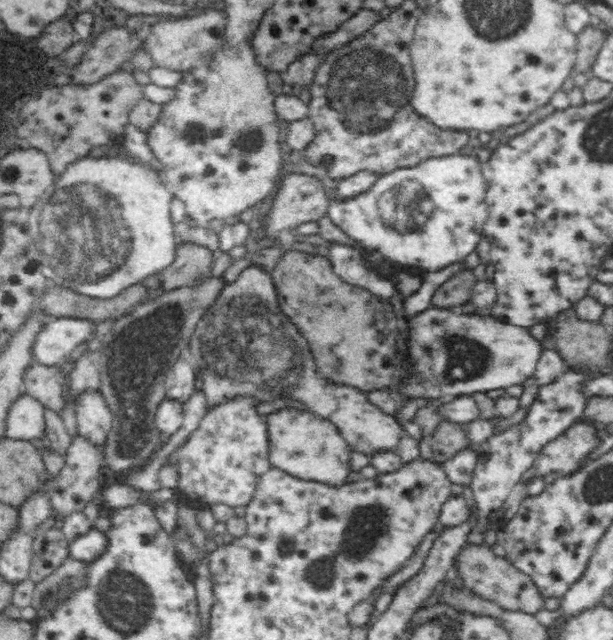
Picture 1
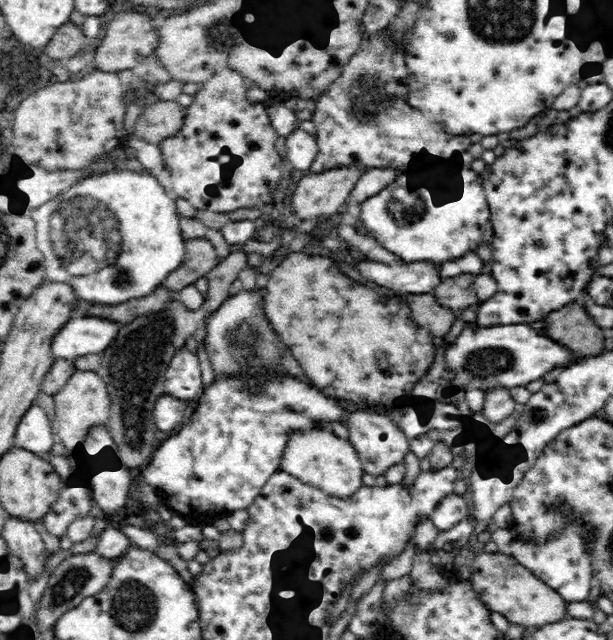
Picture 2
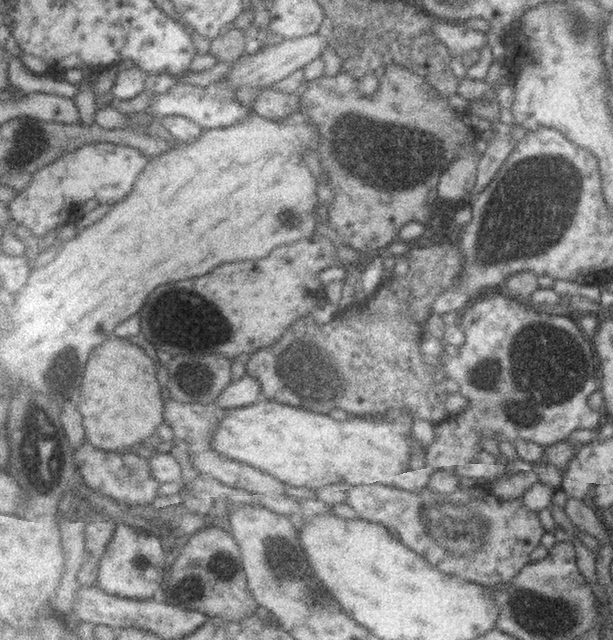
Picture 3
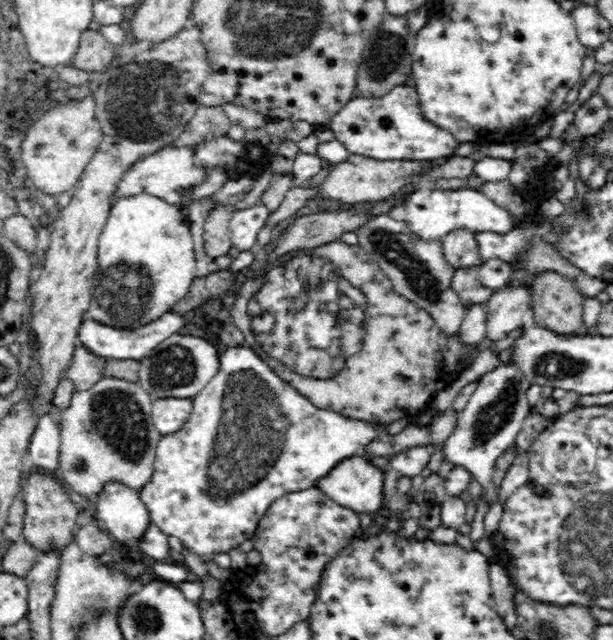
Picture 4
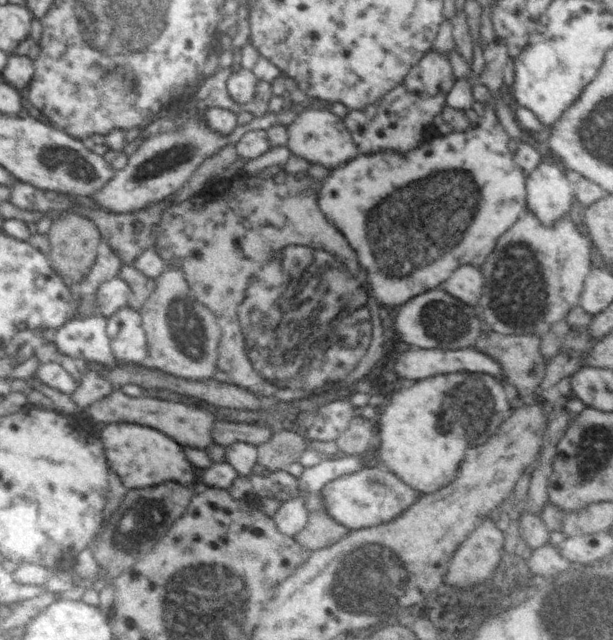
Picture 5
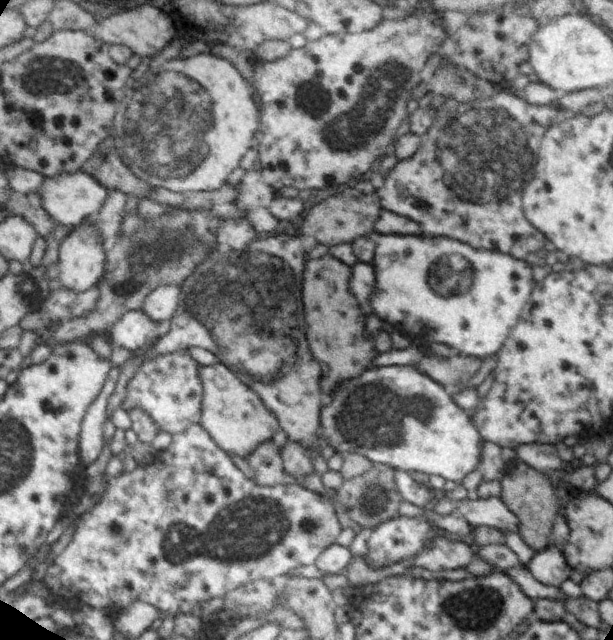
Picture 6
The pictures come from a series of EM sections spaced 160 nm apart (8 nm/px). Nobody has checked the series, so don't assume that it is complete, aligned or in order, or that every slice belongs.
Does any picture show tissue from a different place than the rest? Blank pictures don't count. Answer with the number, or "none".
3

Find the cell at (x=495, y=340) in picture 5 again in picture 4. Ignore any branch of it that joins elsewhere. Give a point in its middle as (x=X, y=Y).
(x=86, y=370)

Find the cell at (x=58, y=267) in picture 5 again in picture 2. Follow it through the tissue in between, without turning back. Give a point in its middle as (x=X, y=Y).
(x=571, y=326)

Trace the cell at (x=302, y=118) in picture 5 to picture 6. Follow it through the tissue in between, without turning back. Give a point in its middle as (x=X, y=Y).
(x=234, y=416)

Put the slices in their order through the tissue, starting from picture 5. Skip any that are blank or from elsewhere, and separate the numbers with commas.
5, 4, 2, 1, 6

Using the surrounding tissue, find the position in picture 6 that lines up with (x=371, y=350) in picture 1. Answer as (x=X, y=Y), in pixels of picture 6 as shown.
(x=345, y=380)

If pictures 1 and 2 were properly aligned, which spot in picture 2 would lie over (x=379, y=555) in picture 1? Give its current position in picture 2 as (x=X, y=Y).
(x=379, y=555)

